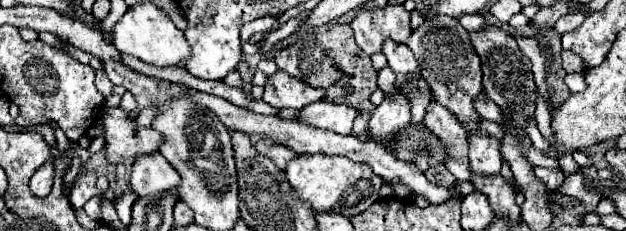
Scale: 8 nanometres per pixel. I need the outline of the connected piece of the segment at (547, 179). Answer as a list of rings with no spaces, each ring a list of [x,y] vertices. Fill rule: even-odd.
[[[535,167],[535,177],[543,181],[549,191],[557,191],[565,179],[565,175],[559,169],[543,169],[543,167]]]

